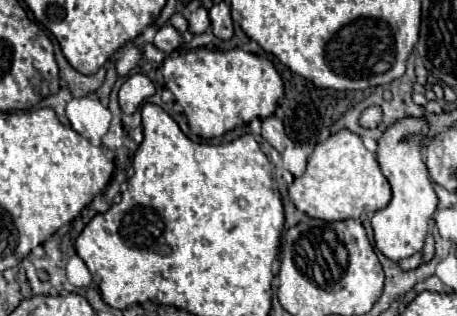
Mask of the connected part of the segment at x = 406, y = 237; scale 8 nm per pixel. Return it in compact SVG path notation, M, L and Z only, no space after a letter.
M407 117L393 123L379 139L377 159L379 159L383 175L387 177L393 189L393 197L385 209L379 209L373 215L371 227L373 227L375 247L391 261L407 259L413 253L423 249L423 243L429 231L429 219L433 217L437 209L437 195L433 191L433 181L423 163L425 131L427 131L425 121Z

